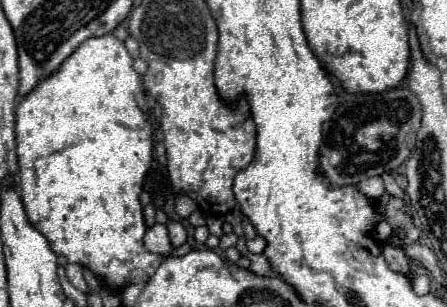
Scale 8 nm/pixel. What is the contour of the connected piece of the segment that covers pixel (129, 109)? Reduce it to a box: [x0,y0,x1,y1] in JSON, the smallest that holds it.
[16,33,162,289]

